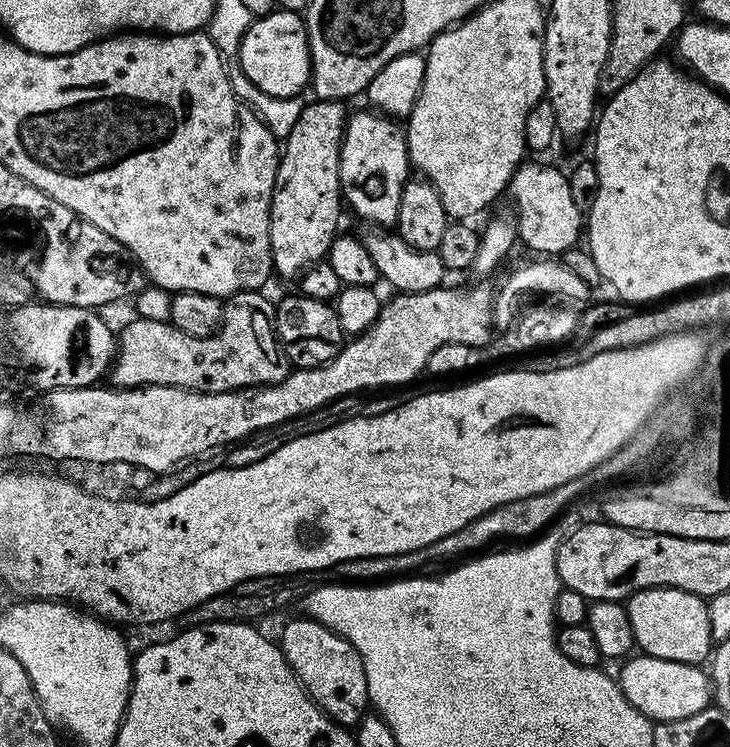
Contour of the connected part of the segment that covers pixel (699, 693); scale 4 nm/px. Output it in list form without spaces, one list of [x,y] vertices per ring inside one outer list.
[[[636,654],[625,659],[619,668],[618,683],[622,694],[628,699],[630,706],[634,706],[653,722],[690,718],[709,707],[713,699],[709,673],[694,664]]]

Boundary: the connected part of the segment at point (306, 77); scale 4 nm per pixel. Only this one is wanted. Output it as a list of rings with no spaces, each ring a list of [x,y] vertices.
[[[283,10],[255,17],[240,43],[238,63],[239,71],[261,92],[279,99],[301,95],[312,79],[312,51],[305,17]]]

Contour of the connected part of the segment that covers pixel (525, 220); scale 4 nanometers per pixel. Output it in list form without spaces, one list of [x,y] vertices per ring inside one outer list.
[[[521,163],[508,183],[507,195],[516,203],[514,223],[519,243],[533,248],[533,253],[556,258],[561,253],[577,247],[582,240],[582,213],[574,206],[570,194],[568,177],[556,168],[547,168],[544,164]]]

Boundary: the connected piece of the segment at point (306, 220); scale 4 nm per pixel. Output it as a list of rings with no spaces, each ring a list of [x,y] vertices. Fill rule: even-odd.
[[[317,100],[305,103],[302,114],[295,122],[294,128],[290,130],[287,139],[283,141],[280,153],[280,165],[276,171],[276,189],[270,202],[270,250],[272,251],[272,266],[275,275],[285,276],[286,279],[295,281],[310,264],[321,263],[327,257],[330,246],[336,241],[340,224],[340,204],[342,208],[342,189],[340,187],[340,151],[344,145],[344,126],[348,122],[349,113],[344,112],[345,105],[339,100]]]

